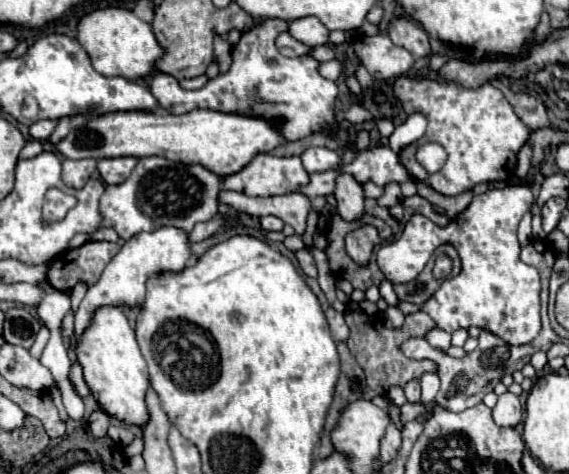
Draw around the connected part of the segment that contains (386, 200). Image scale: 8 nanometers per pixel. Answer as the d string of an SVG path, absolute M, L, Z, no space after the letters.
M396 182L386 184L384 194L378 198L378 204L380 204L380 206L386 206L386 208L392 208L392 206L396 206L396 204L400 204L400 202L402 202L400 184L396 184Z

